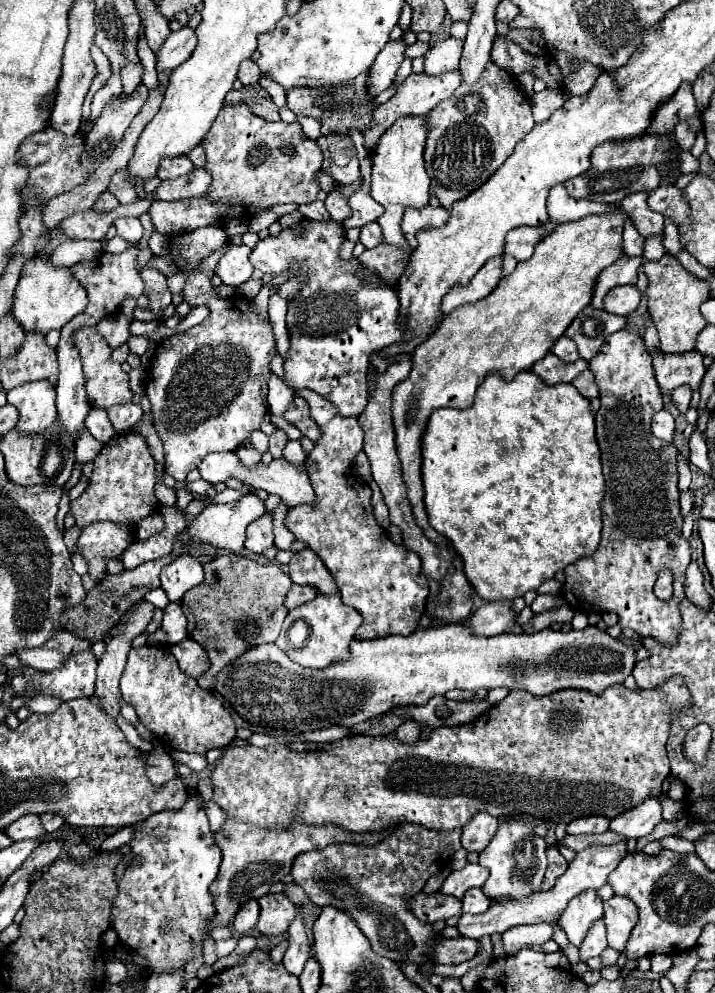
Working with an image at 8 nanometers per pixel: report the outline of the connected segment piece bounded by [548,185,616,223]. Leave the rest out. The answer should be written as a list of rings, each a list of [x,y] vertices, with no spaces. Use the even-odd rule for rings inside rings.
[[[556,185],[550,191],[550,203],[548,203],[548,215],[550,219],[554,219],[556,223],[566,223],[566,221],[578,221],[584,215],[594,215],[594,213],[610,213],[616,211],[616,205],[600,205],[596,201],[588,201],[588,199],[572,199],[564,185]]]

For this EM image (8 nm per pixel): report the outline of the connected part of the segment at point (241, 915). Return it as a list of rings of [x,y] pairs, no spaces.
[[[256,899],[246,901],[246,903],[238,909],[238,913],[236,913],[236,917],[234,917],[234,931],[240,933],[240,935],[244,935],[244,933],[248,933],[250,929],[254,929],[254,925],[256,925],[256,921],[258,921],[258,911],[260,911],[260,907],[258,907],[258,901],[256,901]]]

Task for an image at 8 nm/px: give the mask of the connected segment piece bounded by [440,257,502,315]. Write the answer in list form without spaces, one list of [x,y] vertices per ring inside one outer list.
[[[502,257],[488,259],[488,263],[484,263],[484,267],[472,277],[472,281],[468,285],[456,285],[444,295],[444,299],[440,303],[440,311],[444,315],[448,315],[458,305],[476,303],[476,301],[484,299],[488,293],[494,291],[494,287],[502,279],[500,271],[502,271]]]

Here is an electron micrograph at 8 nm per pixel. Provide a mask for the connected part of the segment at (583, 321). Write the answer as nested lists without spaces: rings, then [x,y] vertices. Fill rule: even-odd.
[[[588,305],[580,311],[580,315],[574,319],[574,323],[566,329],[566,335],[570,339],[574,339],[574,343],[578,345],[580,357],[590,361],[598,353],[604,339],[608,335],[620,331],[622,327],[626,327],[626,317],[610,315],[606,311],[600,311],[600,309],[594,309],[592,305]]]

